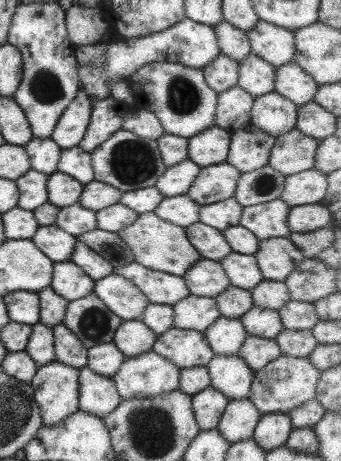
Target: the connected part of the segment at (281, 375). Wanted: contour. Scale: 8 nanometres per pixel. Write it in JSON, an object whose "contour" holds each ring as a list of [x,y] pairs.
{"contour":[[[280,355],[254,372],[248,400],[261,416],[271,413],[287,415],[291,409],[314,399],[319,376],[320,371],[307,358]]]}

